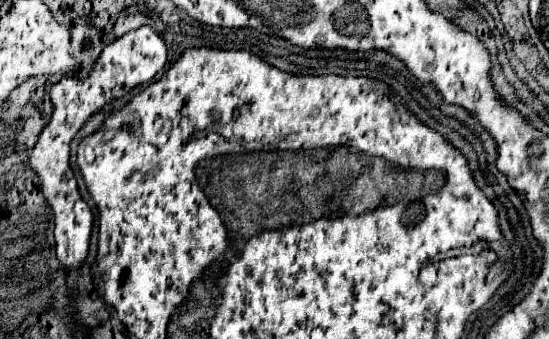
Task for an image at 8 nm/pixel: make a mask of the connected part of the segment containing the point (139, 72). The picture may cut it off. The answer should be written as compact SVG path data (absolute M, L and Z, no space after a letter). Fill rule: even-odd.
M149 25L133 29L105 47L97 63L87 77L63 77L49 91L53 101L53 117L39 135L39 141L31 153L29 165L37 171L43 193L55 211L55 243L57 259L69 271L69 289L75 291L75 281L81 275L81 265L89 251L89 239L93 231L93 211L79 193L77 179L69 165L69 149L77 131L99 113L109 101L127 95L133 87L151 81L167 63L167 45L163 37Z

